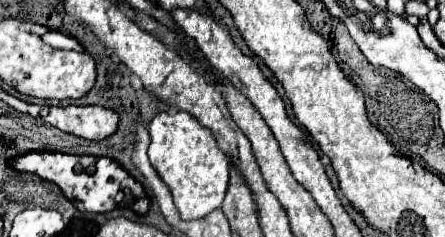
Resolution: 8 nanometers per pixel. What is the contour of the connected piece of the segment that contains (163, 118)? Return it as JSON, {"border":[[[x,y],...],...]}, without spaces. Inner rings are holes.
{"border":[[[189,112],[157,114],[149,124],[149,160],[159,178],[167,184],[183,220],[199,220],[217,210],[225,198],[229,180],[229,158],[219,150],[209,128],[203,128]]]}

